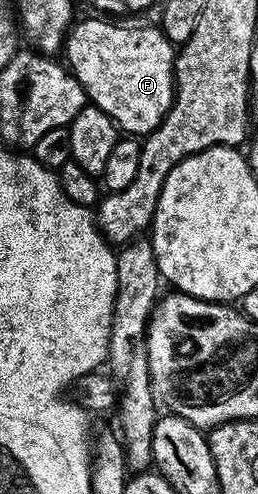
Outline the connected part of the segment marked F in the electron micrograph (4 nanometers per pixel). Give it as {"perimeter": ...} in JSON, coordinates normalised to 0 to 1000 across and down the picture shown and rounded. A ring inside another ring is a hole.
{"perimeter":[[[333,36],[275,51],[248,87],[252,123],[287,158],[333,180],[333,196],[453,251],[461,265],[504,275],[585,271],[674,206],[678,87],[655,85],[624,59],[581,53],[453,53],[395,36]]]}

